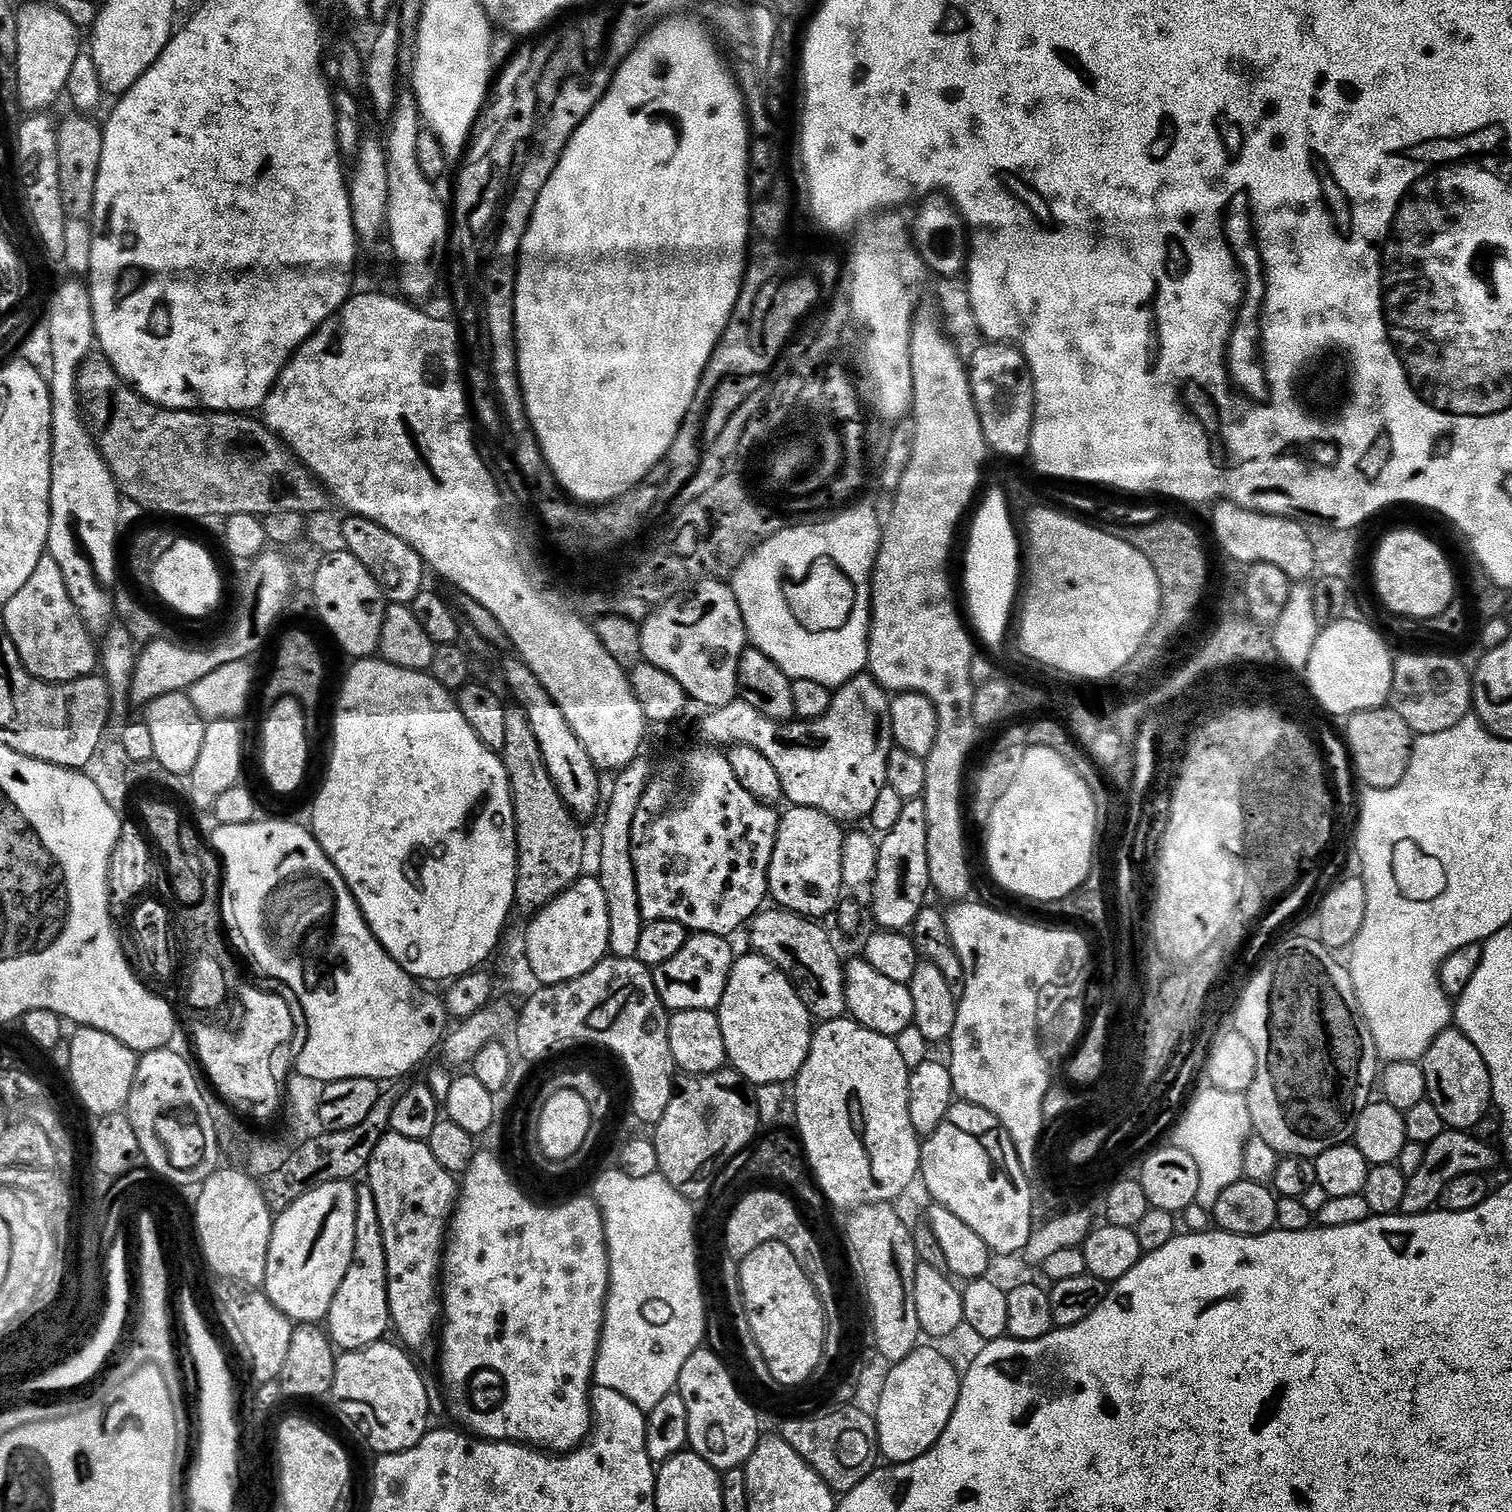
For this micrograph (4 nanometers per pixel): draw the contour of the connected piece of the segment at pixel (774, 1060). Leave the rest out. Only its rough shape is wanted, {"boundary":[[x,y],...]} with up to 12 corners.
{"boundary":[[733,963],[718,1009],[749,1085],[795,1081],[814,1017],[783,967]]}

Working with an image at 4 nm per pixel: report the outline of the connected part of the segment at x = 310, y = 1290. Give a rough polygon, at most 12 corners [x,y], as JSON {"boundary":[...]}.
{"boundary":[[326,1182],[272,1221],[262,1287],[320,1324],[354,1258],[356,1190]]}

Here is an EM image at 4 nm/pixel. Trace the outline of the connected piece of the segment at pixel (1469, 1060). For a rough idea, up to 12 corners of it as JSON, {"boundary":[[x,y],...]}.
{"boundary":[[1443,1032],[1424,1055],[1441,1125],[1472,1130],[1493,1107],[1478,1046]]}

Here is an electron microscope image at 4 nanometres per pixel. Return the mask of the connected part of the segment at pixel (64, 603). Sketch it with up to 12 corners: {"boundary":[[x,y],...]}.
{"boundary":[[45,554],[2,622],[48,684],[97,671],[97,641]]}

